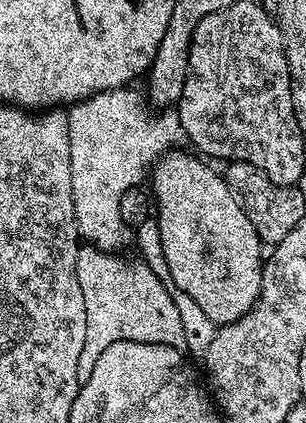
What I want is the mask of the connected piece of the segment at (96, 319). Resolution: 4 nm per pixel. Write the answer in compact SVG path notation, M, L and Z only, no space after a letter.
M123 88L105 90L93 94L83 102L73 103L68 110L68 140L72 152L74 223L78 225L81 241L91 242L95 246L81 245L76 262L76 278L80 283L80 292L83 293L85 312L84 347L77 364L77 380L79 385L82 385L92 376L97 357L109 344L132 340L185 347L183 325L171 294L171 287L156 276L143 260L130 260L102 250L122 250L126 245L131 245L131 227L126 226L124 220L120 220L120 196L124 196L124 192L141 187L145 178L147 181L154 163L168 151L181 147L187 141L187 135L173 109L166 108L159 112L151 108L147 99L141 93L138 95L134 88Z

